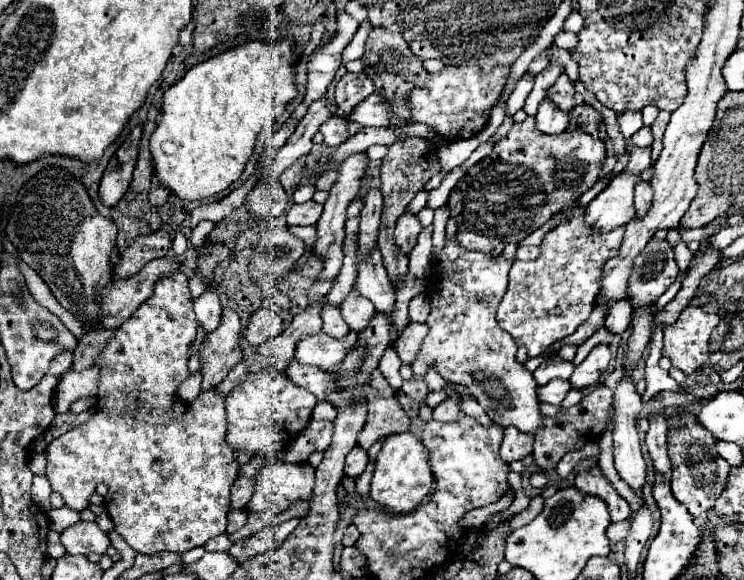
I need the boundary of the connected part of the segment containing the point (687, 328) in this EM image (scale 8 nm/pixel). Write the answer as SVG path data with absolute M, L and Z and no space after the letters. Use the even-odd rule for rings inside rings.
M686 307L674 327L664 329L662 355L672 361L684 375L694 373L710 357L708 339L720 319L700 307Z

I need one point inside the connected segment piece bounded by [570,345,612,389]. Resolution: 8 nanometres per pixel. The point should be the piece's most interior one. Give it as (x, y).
(588, 372)

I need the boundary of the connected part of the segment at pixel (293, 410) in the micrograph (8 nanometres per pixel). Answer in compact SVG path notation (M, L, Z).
M280 371L250 373L246 381L236 385L226 397L226 441L237 451L237 462L240 453L239 474L254 479L254 493L246 505L248 511L262 511L274 517L294 501L312 499L316 469L308 463L284 463L281 458L289 442L310 423L316 401L318 399L310 391L292 385Z

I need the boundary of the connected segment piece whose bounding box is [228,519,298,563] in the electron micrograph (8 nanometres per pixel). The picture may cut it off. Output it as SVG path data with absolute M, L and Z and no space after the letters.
M290 519L290 521L280 523L280 525L264 527L264 529L258 531L256 535L234 543L228 553L230 553L238 563L244 563L246 559L250 559L250 557L254 557L254 555L260 555L260 553L266 553L266 551L272 551L272 549L280 547L280 545L284 543L284 539L296 529L296 525L298 525L298 519Z

